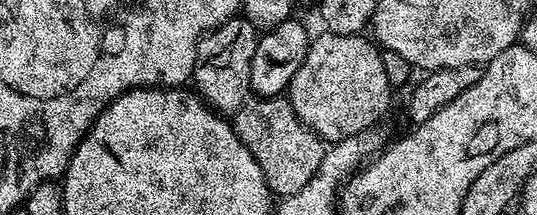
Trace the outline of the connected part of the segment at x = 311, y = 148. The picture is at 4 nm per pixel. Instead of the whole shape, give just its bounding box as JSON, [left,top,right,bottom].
[231,95,326,197]

